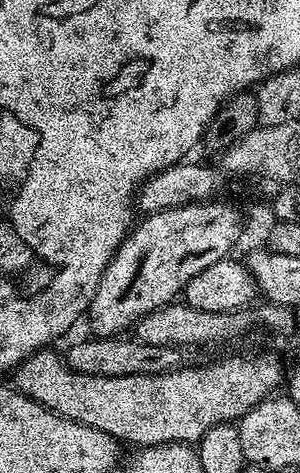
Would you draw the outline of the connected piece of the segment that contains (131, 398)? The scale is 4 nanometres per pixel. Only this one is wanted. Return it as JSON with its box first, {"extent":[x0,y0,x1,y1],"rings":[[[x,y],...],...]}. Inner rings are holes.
{"extent":[17,349,284,448],"rings":[[[54,349],[35,351],[17,368],[17,390],[42,407],[63,415],[77,423],[100,429],[123,444],[135,443],[135,448],[159,447],[165,443],[197,444],[206,431],[221,423],[231,423],[247,415],[260,401],[271,398],[278,386],[284,383],[284,367],[274,355],[258,355],[255,359],[222,359],[207,367],[179,365],[172,371],[159,375],[129,375],[128,377],[92,377],[88,373],[73,371],[67,367],[63,356]]]}

